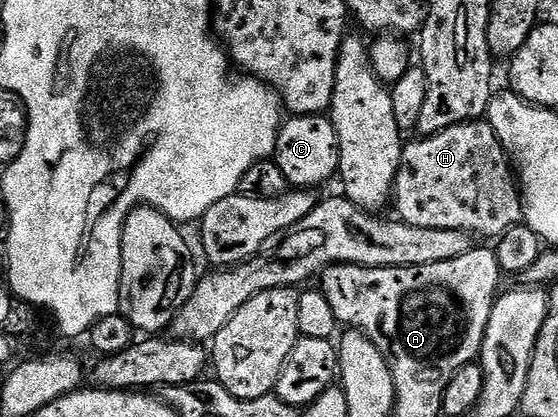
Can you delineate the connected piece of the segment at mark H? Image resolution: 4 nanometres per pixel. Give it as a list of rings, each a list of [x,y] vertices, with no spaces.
[[[476,120],[474,122],[462,122],[453,128],[445,128],[445,132],[437,132],[426,136],[416,137],[416,142],[408,141],[403,147],[403,155],[401,156],[401,164],[399,171],[395,177],[395,189],[393,191],[393,207],[398,217],[405,224],[416,226],[417,228],[429,228],[430,230],[460,230],[466,234],[479,238],[491,238],[497,240],[509,228],[520,225],[523,222],[523,200],[519,193],[517,179],[508,158],[505,148],[501,144],[501,140],[497,136],[497,132],[485,120]]]

